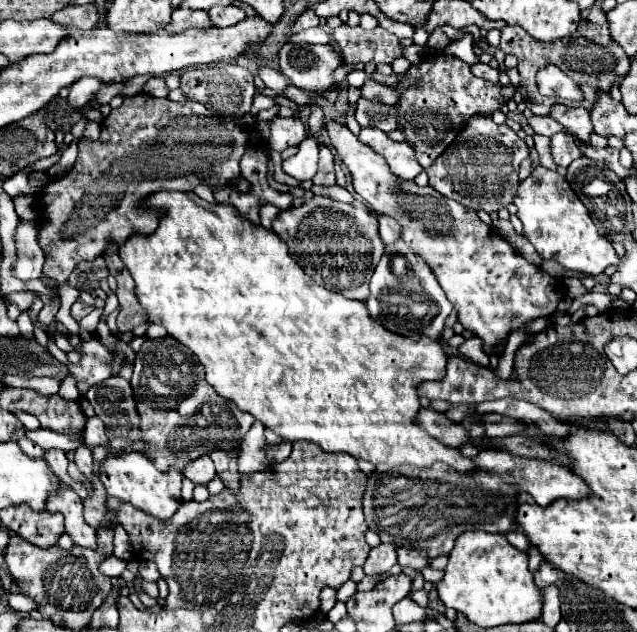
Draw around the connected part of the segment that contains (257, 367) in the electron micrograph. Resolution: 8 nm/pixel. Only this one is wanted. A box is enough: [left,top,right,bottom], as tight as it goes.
[118,191,474,471]

